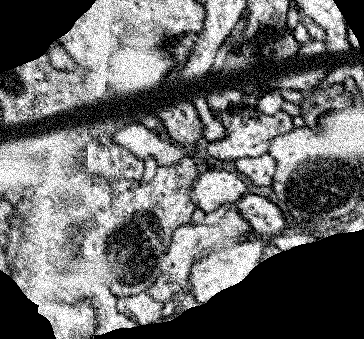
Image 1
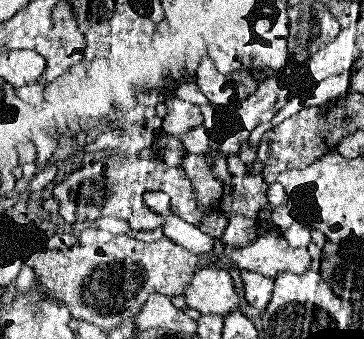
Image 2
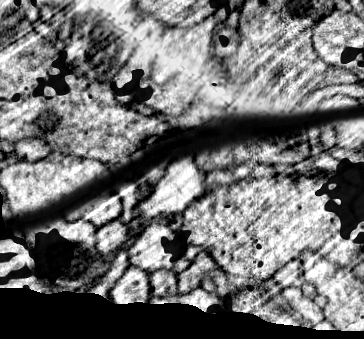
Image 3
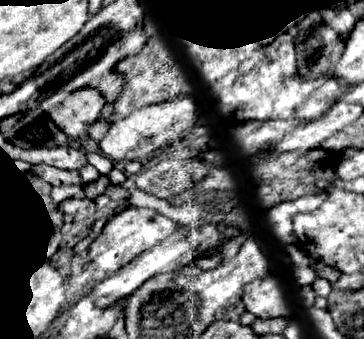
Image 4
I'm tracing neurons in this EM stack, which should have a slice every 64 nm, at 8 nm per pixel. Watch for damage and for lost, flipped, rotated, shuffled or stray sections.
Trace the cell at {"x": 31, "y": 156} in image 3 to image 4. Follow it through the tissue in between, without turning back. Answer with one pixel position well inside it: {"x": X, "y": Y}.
{"x": 353, "y": 165}

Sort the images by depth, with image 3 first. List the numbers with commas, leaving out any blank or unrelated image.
3, 2, 1, 4

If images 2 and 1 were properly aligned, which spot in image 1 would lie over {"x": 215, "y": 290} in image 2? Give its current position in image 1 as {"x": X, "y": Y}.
{"x": 226, "y": 190}

